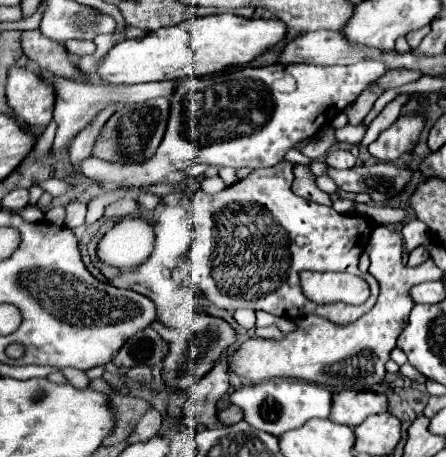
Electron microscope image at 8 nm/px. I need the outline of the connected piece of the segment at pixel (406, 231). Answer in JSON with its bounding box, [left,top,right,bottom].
[402,218,430,255]

